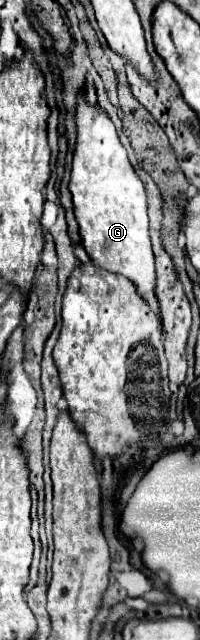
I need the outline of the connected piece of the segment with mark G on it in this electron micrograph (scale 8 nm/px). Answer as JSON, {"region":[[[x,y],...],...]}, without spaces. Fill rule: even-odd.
{"region":[[[80,95],[78,101],[76,127],[78,139],[70,191],[74,199],[74,215],[80,225],[82,247],[96,267],[124,275],[136,287],[140,297],[146,299],[156,289],[156,267],[148,235],[144,185],[130,165],[110,117],[98,105],[90,105],[84,95]]]}

